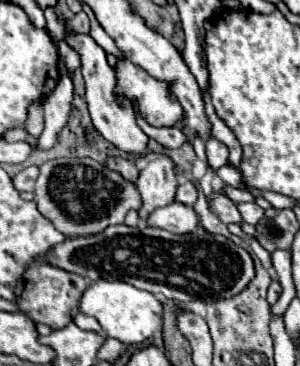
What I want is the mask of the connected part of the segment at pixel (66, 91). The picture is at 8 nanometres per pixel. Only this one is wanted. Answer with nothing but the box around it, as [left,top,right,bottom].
[38,76,74,150]

